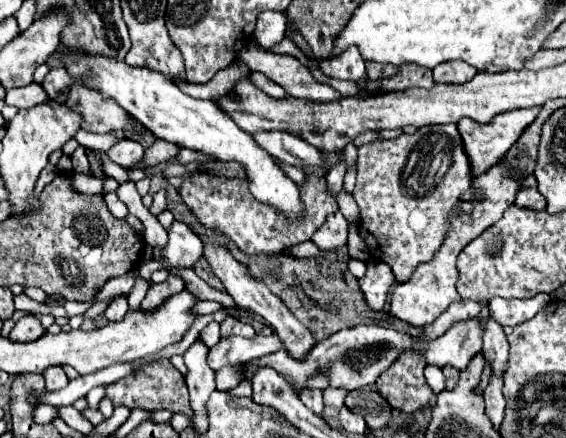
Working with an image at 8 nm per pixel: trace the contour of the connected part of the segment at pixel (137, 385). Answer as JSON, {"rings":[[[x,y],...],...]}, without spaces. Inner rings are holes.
{"rings":[[[168,359],[152,363],[142,367],[138,373],[124,377],[112,385],[106,385],[106,397],[114,403],[114,407],[118,405],[126,405],[128,409],[146,409],[146,411],[158,411],[158,409],[170,409],[170,411],[182,411],[190,421],[194,419],[194,413],[190,409],[188,403],[188,387],[184,377],[172,367],[172,363]]]}

